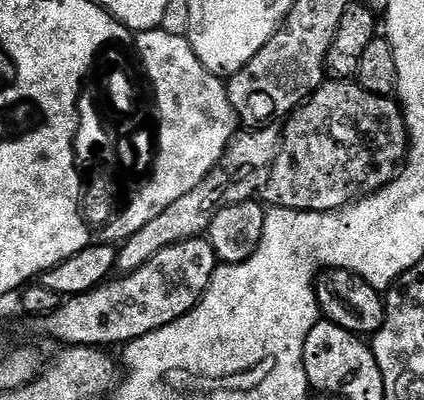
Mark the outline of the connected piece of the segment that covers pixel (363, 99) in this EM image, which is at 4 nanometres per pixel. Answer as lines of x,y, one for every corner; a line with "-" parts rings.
329,78
284,121
281,151
268,169
269,189
263,200
269,206
294,208
300,212
330,212
345,208
358,199
364,184
366,193
390,184
406,155
407,129
400,103
392,95
380,96
378,92
367,91
360,83

